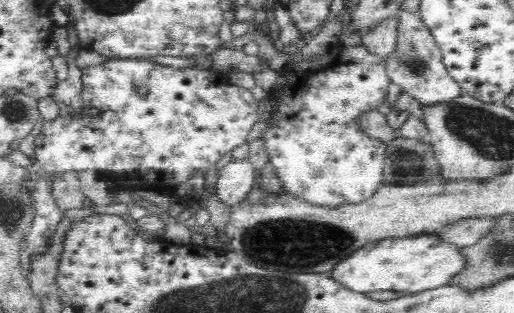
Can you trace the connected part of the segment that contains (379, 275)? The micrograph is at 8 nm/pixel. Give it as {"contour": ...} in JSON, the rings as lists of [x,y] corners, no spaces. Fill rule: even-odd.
{"contour":[[[436,234],[378,239],[337,260],[327,275],[340,287],[356,293],[365,294],[376,290],[424,292],[447,286],[462,270],[463,260],[458,250],[456,246],[442,242]]]}

